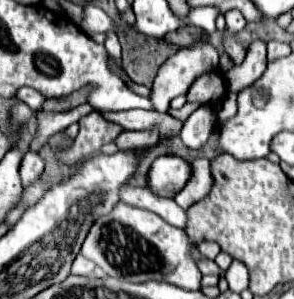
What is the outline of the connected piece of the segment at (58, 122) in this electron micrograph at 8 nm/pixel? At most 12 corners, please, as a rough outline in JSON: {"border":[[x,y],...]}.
{"border":[[88,103],[62,113],[36,113],[30,151],[40,153],[58,131],[94,109]]}

